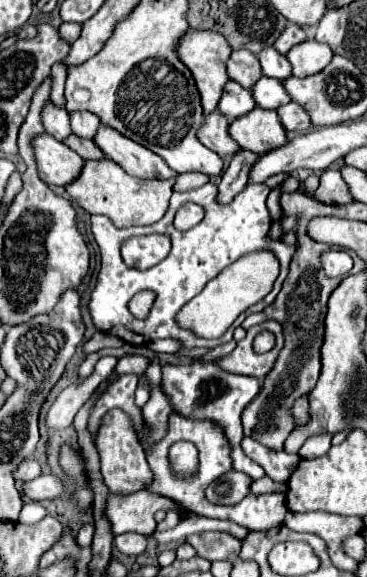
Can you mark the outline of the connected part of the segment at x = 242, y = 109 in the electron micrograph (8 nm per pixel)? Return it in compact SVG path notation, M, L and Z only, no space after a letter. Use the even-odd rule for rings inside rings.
M228 80L228 86L224 86L224 96L220 98L218 112L222 116L228 116L228 120L236 120L244 114L248 114L256 106L252 92L244 86L236 84L234 80Z

